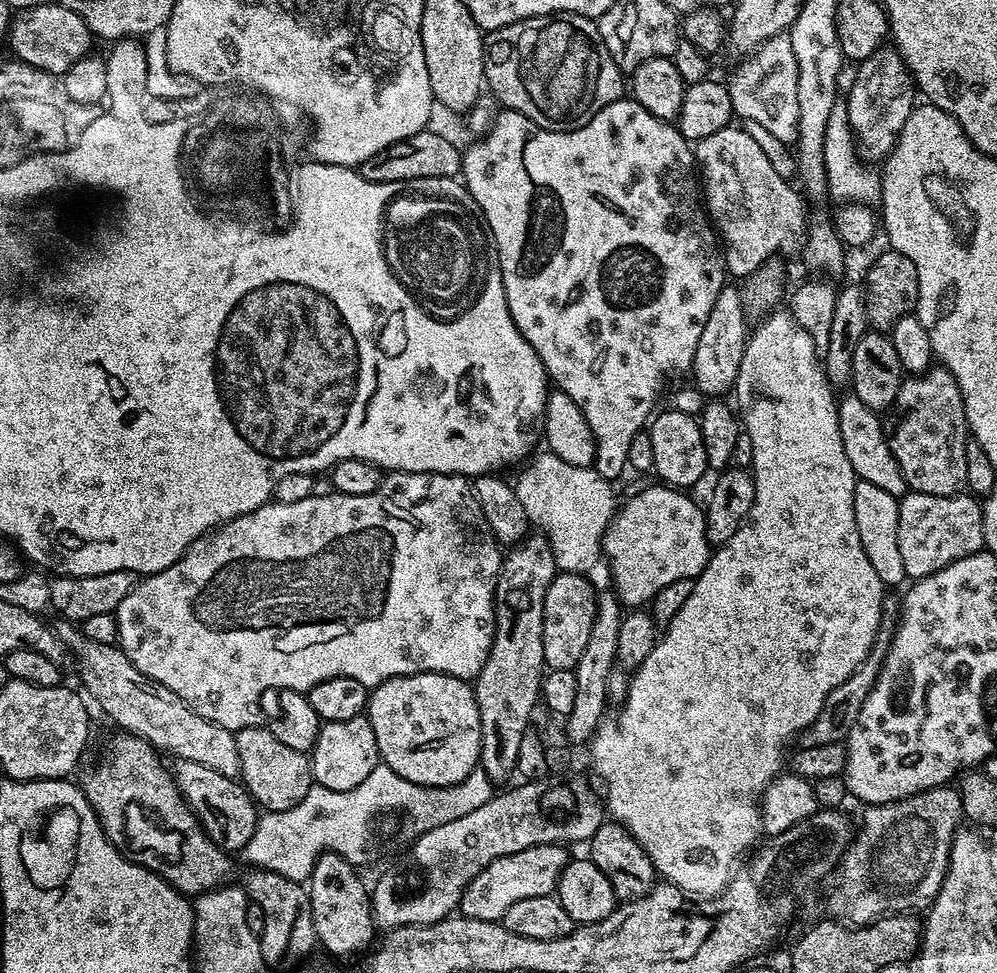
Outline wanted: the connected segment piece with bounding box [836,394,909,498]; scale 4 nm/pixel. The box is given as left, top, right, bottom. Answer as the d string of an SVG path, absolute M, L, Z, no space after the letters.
M854 394L844 395L839 397L836 406L838 430L842 430L842 447L846 449L846 458L850 458L850 466L856 479L870 482L870 486L878 486L886 490L886 494L897 498L905 495L909 491L909 486L888 445L886 428L884 432L884 424L880 421L881 413L866 406L866 402L862 402L862 398Z

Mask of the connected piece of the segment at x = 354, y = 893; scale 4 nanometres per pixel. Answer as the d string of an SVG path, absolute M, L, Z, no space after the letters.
M336 850L321 853L306 881L308 901L312 907L314 930L319 947L332 956L352 956L368 943L371 945L374 925L369 889L364 889L357 869Z

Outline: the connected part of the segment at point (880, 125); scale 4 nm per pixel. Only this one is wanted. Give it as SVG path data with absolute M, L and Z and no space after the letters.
M895 47L879 48L870 58L859 61L856 77L852 80L852 89L848 92L848 127L852 129L857 149L865 157L891 156L900 131L906 126L912 109L918 103L916 81L912 79L904 60Z

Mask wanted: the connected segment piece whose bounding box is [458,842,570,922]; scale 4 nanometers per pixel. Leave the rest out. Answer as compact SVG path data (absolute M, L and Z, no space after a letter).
M549 842L526 850L518 850L514 854L490 862L466 885L464 892L459 893L459 915L500 922L514 902L522 902L522 898L553 895L562 870L570 859L570 853L564 848L567 847L563 843Z

